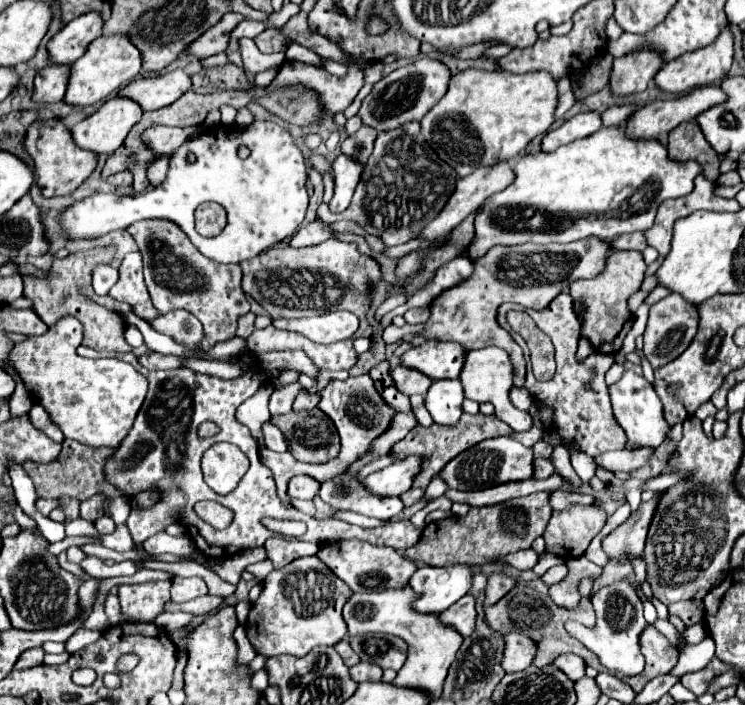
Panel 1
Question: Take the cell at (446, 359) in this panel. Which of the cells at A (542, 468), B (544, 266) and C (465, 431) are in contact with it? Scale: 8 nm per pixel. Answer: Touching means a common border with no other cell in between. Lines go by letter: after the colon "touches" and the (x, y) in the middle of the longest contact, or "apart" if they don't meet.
A: apart
B: touches (449, 340)
C: apart

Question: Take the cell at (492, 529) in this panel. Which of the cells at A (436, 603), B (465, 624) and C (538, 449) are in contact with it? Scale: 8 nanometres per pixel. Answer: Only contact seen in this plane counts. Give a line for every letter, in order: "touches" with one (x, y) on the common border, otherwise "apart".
A: touches (446, 565)
B: apart
C: apart

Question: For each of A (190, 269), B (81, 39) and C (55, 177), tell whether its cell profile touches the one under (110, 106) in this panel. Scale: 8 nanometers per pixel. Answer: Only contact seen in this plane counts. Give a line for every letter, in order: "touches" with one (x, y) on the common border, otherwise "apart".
A: apart
B: apart
C: touches (81, 147)

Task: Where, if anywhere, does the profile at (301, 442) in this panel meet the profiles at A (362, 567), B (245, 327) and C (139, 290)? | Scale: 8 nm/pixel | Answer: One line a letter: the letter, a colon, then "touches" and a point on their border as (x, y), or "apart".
A: apart
B: apart
C: apart

